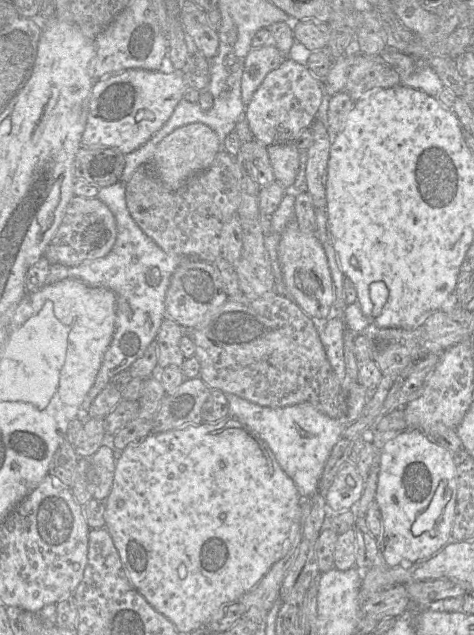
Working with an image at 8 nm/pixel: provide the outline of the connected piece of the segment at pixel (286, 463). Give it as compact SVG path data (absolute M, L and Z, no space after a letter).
M232 393L225 394L229 404L229 416L248 427L267 444L298 495L310 497L318 492L319 482L331 451L351 422L331 418L309 403L266 407Z

